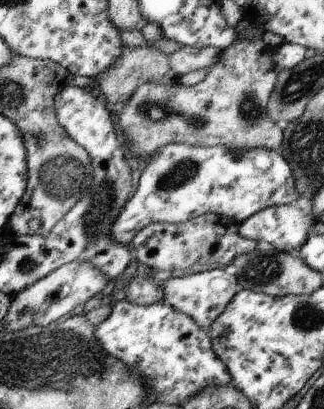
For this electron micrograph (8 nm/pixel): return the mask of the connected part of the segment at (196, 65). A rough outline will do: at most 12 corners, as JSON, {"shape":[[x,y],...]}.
{"shape":[[184,45],[169,54],[175,77],[213,66],[221,50]]}

